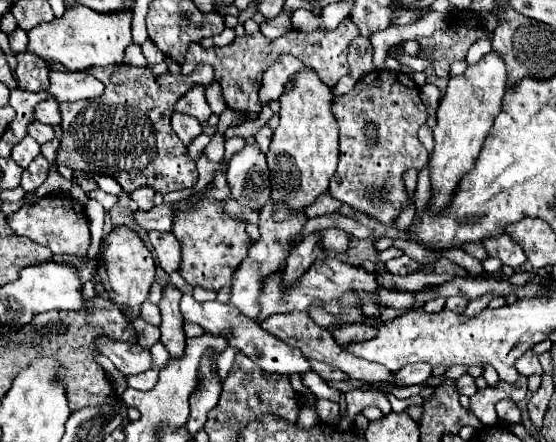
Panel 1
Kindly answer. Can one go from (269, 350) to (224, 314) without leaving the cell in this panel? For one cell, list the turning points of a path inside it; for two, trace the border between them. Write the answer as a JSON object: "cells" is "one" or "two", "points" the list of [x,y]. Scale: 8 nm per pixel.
{"cells":"one","points":[[268,344]]}

